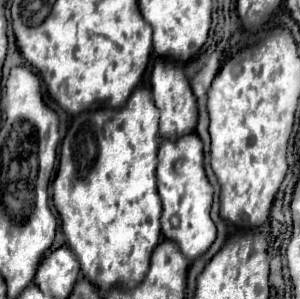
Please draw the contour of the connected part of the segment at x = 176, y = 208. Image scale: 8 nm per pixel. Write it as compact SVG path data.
M182 134L176 140L164 138L160 142L156 176L158 176L158 194L162 198L162 220L160 220L162 236L176 242L184 252L184 256L192 262L198 256L202 256L216 238L216 226L210 218L212 186L204 172L202 140L196 134Z

